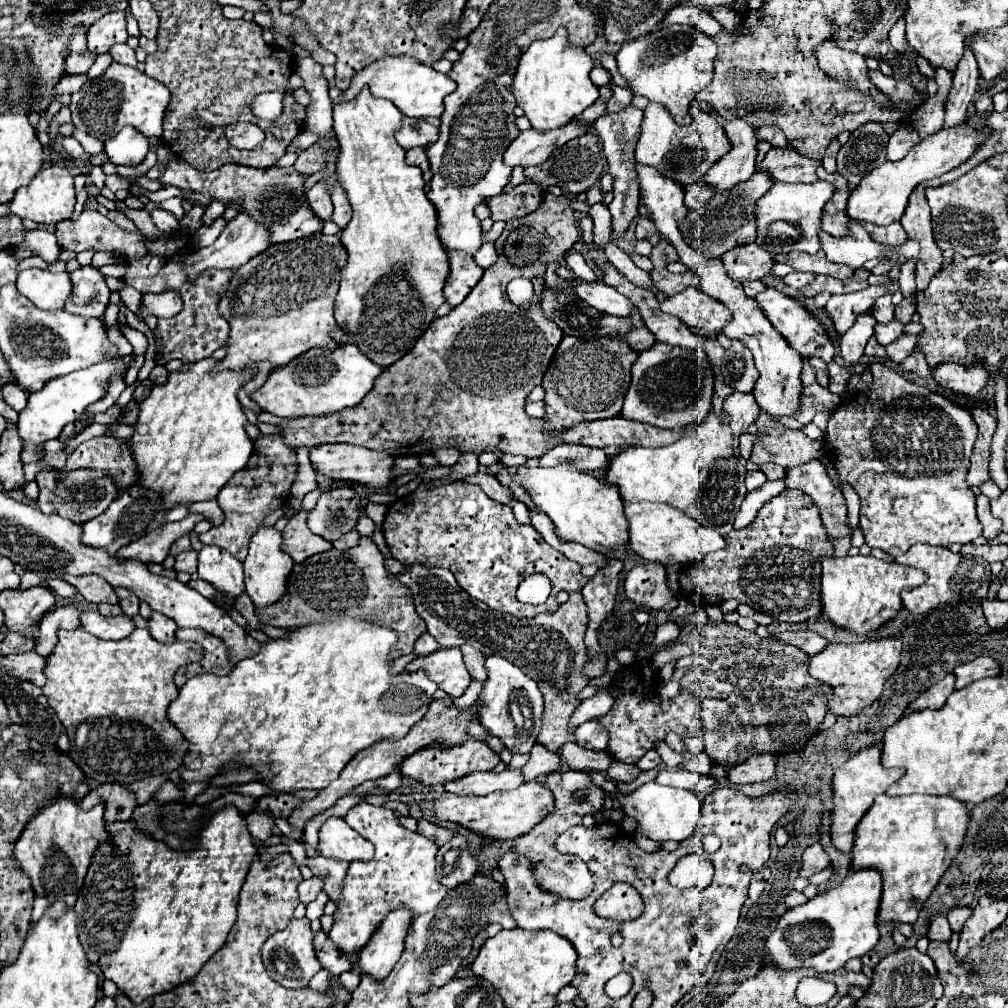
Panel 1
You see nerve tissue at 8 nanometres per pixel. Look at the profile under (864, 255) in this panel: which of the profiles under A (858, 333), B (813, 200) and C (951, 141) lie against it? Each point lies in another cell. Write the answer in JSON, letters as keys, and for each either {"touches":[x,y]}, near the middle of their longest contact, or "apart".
{"A":"apart","B":{"touches":[819,239]},"C":{"touches":[858,222]}}

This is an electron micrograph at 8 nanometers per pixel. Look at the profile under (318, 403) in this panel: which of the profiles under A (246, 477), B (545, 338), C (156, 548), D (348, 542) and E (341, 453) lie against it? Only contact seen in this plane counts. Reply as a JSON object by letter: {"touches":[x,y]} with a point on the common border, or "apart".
{"A":"apart","B":{"touches":[341,408]},"C":"apart","D":"apart","E":"apart"}

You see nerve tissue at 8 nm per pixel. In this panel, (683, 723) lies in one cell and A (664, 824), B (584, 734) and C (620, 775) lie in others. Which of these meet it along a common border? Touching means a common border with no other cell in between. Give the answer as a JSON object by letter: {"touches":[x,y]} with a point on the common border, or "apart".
{"A":"apart","B":{"touches":[604,729]},"C":{"touches":[624,762]}}

